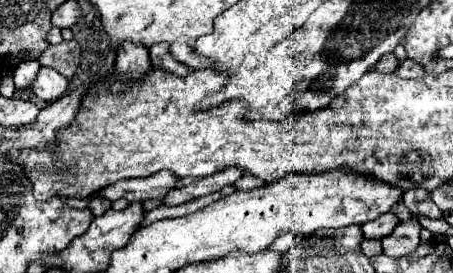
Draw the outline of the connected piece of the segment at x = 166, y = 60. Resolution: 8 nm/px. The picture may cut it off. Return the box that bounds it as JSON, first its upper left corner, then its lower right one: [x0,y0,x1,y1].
[151,43,189,75]

